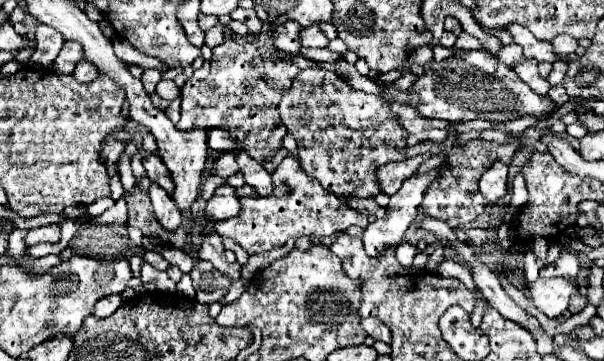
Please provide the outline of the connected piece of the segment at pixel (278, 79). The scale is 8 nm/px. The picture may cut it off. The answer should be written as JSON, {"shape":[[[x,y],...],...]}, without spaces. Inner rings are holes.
{"shape":[[[263,23],[259,37],[225,37],[221,45],[213,47],[211,71],[207,79],[197,81],[191,77],[185,81],[181,89],[181,119],[177,127],[181,131],[189,131],[195,127],[227,129],[233,137],[241,141],[239,149],[251,153],[259,163],[265,163],[281,147],[283,137],[275,135],[279,133],[275,131],[275,125],[279,123],[277,105],[299,71],[296,65],[282,63],[277,57],[275,47],[269,43],[267,23]],[[259,131],[261,135],[265,133],[269,137],[259,137]]]}

